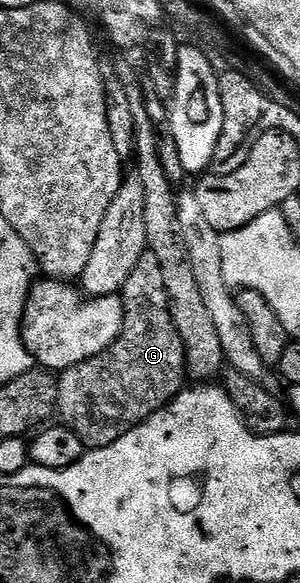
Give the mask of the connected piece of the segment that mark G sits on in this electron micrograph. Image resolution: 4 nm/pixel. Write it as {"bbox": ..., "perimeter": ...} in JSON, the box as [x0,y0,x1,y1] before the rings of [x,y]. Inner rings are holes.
{"bbox":[58,250,188,448],"perimeter":[[[147,250],[140,263],[130,273],[122,296],[124,298],[125,321],[122,333],[101,355],[82,361],[70,369],[59,372],[58,415],[63,426],[75,433],[85,448],[109,446],[139,423],[144,423],[156,411],[168,406],[181,391],[185,390],[188,359],[184,356],[184,342],[172,320],[164,282],[160,280],[158,257]]]}

